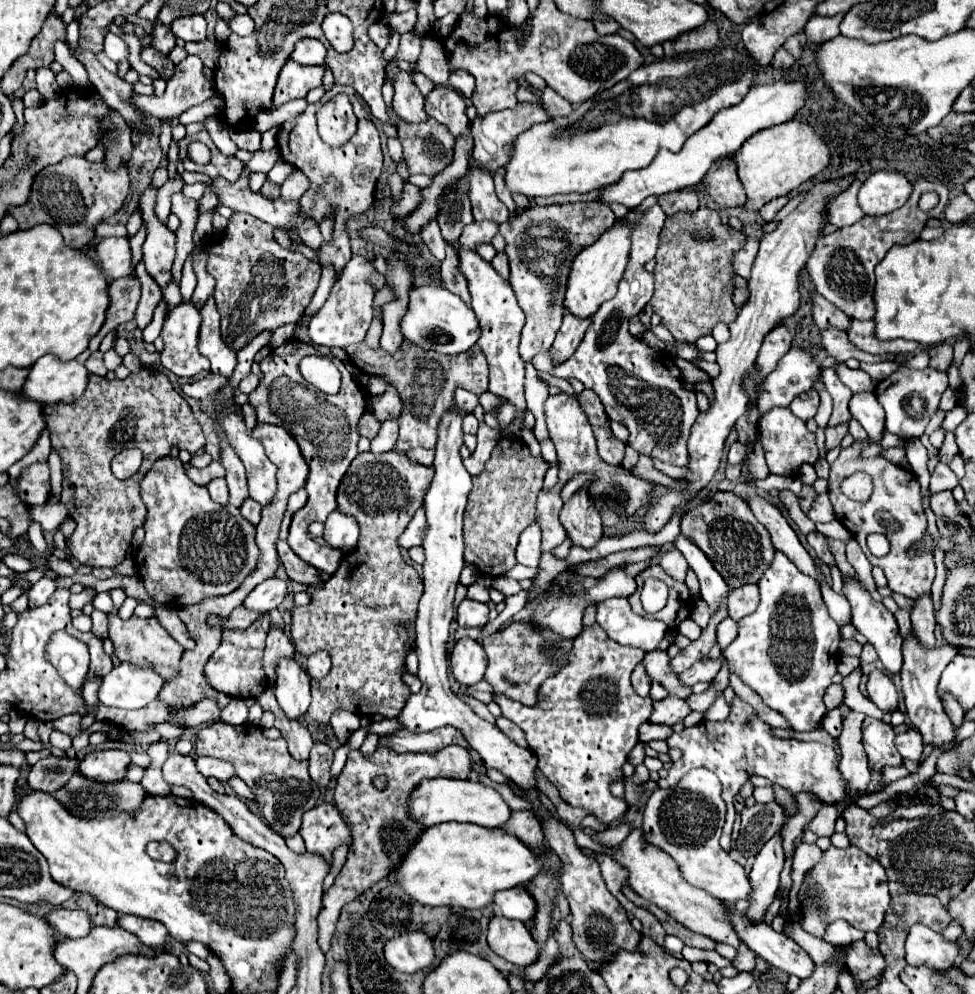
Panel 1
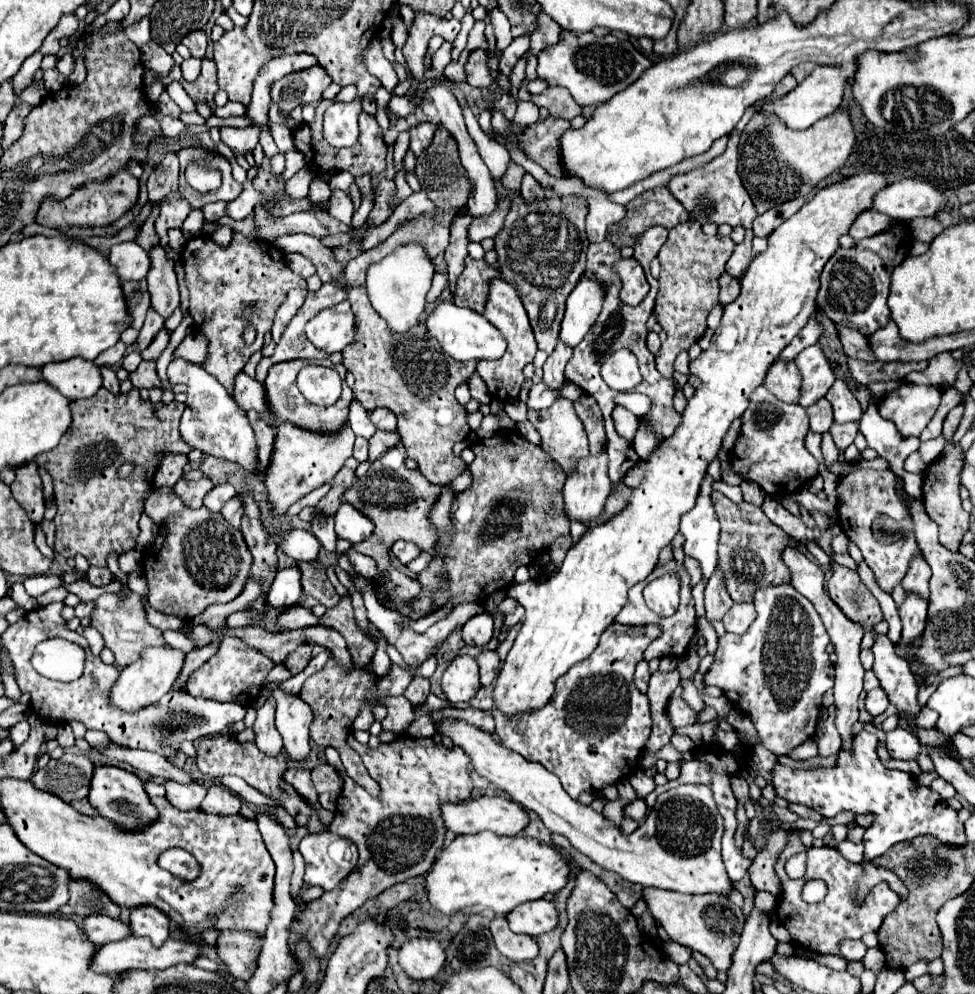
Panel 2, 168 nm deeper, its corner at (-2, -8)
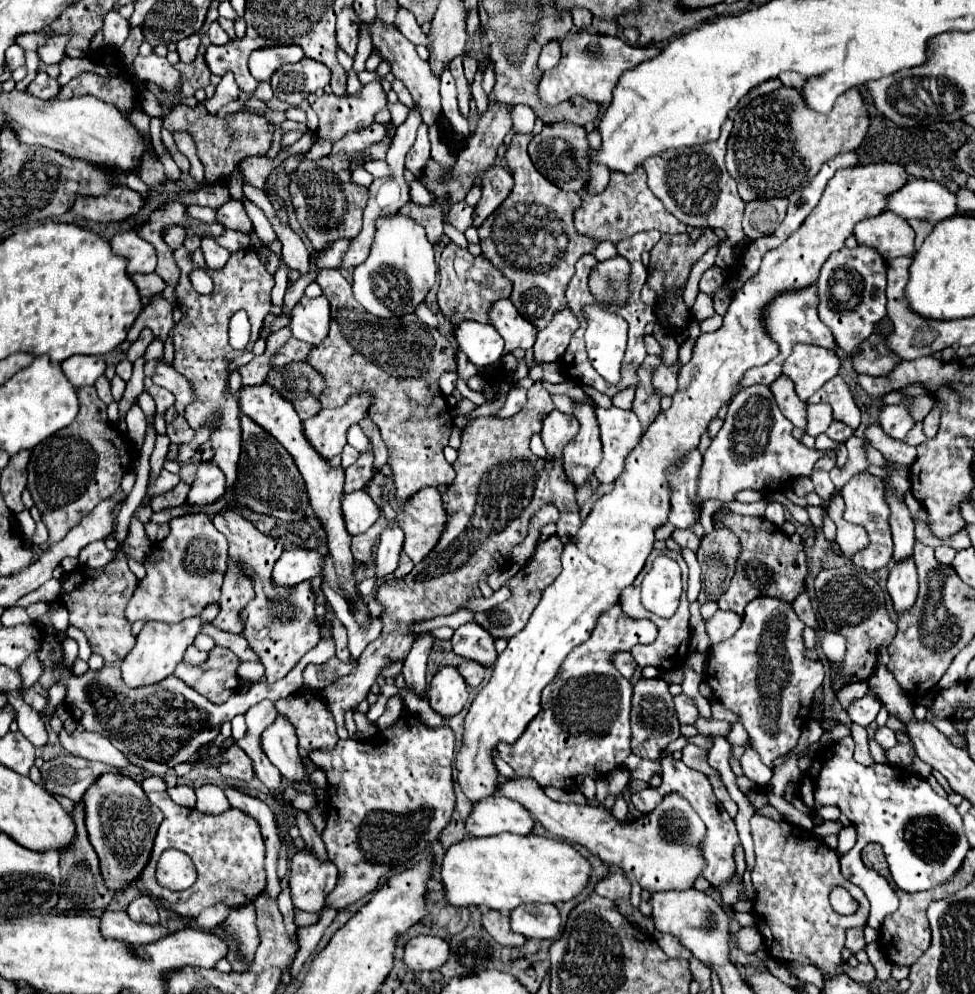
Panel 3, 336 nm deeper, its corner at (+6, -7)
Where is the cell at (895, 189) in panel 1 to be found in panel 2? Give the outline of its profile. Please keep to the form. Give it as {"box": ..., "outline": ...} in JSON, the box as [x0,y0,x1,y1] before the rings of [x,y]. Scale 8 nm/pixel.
{"box":[873,180,945,220],"outline":[[[899,180],[879,190],[873,198],[873,210],[895,218],[913,220],[917,216],[935,216],[945,206],[945,196],[923,180]]]}

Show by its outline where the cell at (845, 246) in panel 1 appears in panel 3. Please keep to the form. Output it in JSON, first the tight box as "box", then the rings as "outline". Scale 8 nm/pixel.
{"box":[817,245,887,355],"outline":[[[863,245],[855,249],[841,249],[829,255],[827,263],[821,267],[817,281],[819,287],[819,317],[833,329],[837,345],[847,353],[855,355],[863,341],[871,337],[875,325],[885,317],[885,285],[887,285],[887,265],[885,259]]]}

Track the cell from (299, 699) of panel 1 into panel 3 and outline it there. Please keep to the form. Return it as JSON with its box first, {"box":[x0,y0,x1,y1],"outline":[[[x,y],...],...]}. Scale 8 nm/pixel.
{"box":[261,717,305,783],"outline":[[[277,717],[271,727],[267,727],[261,735],[261,745],[269,761],[281,771],[285,779],[291,783],[305,781],[305,767],[297,753],[297,735],[295,727],[285,717]]]}

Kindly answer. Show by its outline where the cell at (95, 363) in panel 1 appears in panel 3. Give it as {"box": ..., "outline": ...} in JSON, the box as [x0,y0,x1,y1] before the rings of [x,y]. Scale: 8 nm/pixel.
{"box":[95,377,113,403],"outline":[[[101,377],[97,383],[95,383],[95,387],[97,387],[97,393],[99,393],[99,397],[101,397],[101,401],[103,403],[113,403],[113,397],[111,397],[111,385],[109,385],[109,381],[107,381],[107,377]]]}

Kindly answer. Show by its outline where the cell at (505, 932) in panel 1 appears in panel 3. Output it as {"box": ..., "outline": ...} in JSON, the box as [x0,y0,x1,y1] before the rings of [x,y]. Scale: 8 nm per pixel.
{"box":[483,909,527,947],"outline":[[[489,909],[483,915],[483,927],[491,933],[491,937],[501,943],[501,945],[511,945],[511,947],[519,947],[523,945],[527,939],[515,931],[511,931],[509,925],[509,915],[507,913],[499,913],[495,909]]]}

